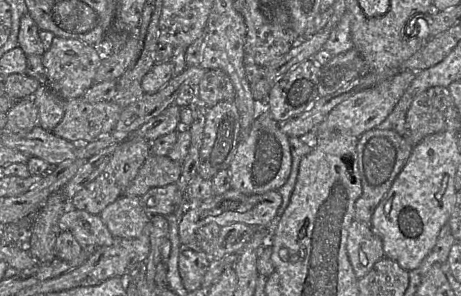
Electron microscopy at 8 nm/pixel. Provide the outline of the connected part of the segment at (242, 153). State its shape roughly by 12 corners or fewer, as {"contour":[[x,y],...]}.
{"contour":[[266,111],[241,131],[228,168],[246,195],[282,187],[288,136]]}

